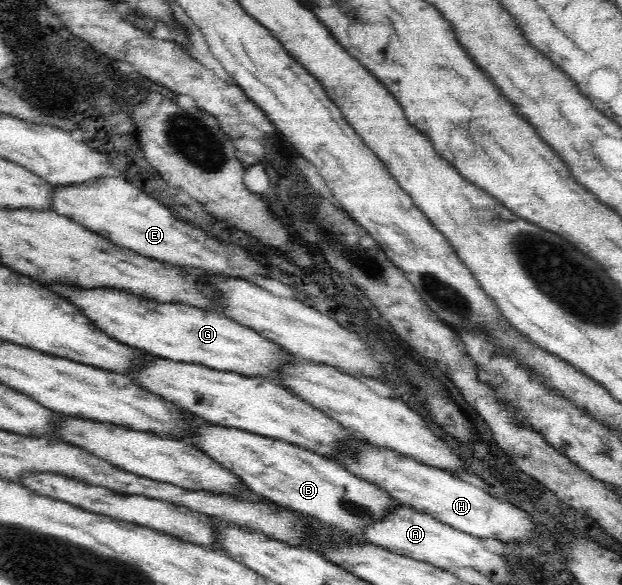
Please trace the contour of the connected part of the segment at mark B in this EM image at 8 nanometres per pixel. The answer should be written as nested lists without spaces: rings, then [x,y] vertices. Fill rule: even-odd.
[[[200,418],[193,425],[193,432],[195,438],[190,444],[238,476],[246,488],[259,498],[276,507],[316,518],[330,528],[340,528],[341,532],[361,534],[370,528],[370,524],[384,520],[401,506],[388,491],[351,474],[340,463],[310,450],[237,429],[208,425]]]

